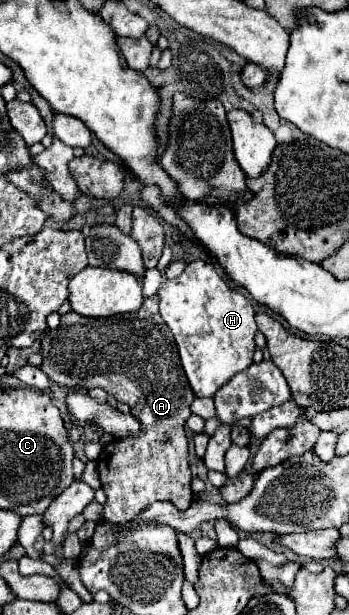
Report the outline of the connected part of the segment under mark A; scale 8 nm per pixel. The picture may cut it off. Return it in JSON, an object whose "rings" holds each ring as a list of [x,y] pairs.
{"rings":[[[157,295],[147,297],[143,307],[135,313],[115,315],[107,319],[89,319],[69,311],[67,315],[61,317],[59,329],[47,331],[43,335],[41,357],[43,363],[39,369],[57,385],[73,391],[89,391],[93,387],[101,387],[117,401],[127,403],[133,415],[141,421],[143,427],[141,437],[114,440],[102,449],[97,459],[101,483],[107,495],[105,519],[111,523],[125,523],[127,519],[133,519],[141,509],[159,499],[171,501],[177,509],[187,509],[193,501],[193,491],[191,491],[191,471],[187,459],[187,437],[183,427],[187,417],[191,415],[191,403],[195,399],[195,393],[191,391],[187,377],[183,375],[175,339],[159,315],[159,297]]]}

